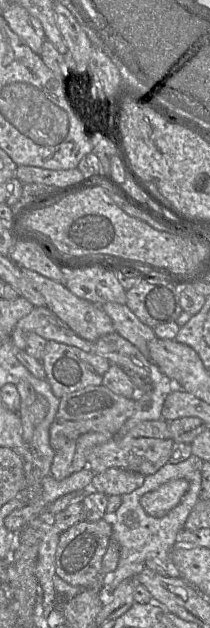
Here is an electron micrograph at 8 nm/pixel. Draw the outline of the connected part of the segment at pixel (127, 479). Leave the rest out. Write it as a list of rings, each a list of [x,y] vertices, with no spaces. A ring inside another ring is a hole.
[[[113,467],[95,474],[90,489],[108,496],[122,496],[141,487],[144,480],[145,476],[140,473]]]

